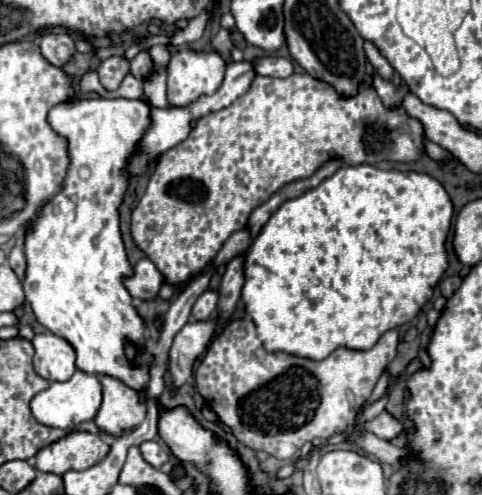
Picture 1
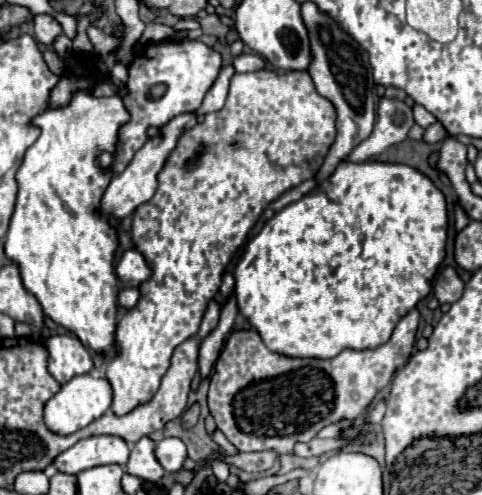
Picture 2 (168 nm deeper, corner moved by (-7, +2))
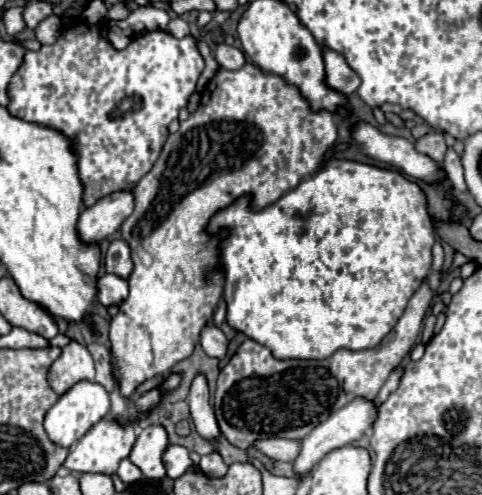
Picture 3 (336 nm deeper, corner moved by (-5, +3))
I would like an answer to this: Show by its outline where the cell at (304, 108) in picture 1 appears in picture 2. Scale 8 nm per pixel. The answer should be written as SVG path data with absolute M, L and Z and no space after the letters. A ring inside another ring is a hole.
M274 69L234 75L224 109L208 113L202 123L196 123L180 135L176 149L172 149L158 173L154 197L140 205L132 217L130 233L134 247L144 255L152 275L140 285L136 307L128 309L116 325L114 339L118 351L108 359L106 367L106 377L114 389L112 411L116 415L130 413L138 405L150 401L158 391L174 349L196 335L204 309L218 293L228 263L244 245L264 209L288 189L314 177L334 139L336 111L326 97L316 93L308 71L278 73Z

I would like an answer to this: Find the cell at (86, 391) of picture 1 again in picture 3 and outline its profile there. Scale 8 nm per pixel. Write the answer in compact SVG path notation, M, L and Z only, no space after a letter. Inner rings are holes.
M76 382L68 392L64 392L58 402L46 412L44 428L50 436L50 440L58 446L70 448L74 442L78 442L96 422L100 422L110 412L110 396L98 382Z

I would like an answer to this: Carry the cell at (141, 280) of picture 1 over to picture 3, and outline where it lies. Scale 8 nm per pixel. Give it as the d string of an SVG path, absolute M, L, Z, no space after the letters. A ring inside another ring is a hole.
M112 240L108 252L106 252L106 272L108 274L116 274L120 278L128 278L132 274L134 262L132 262L132 250L124 240Z

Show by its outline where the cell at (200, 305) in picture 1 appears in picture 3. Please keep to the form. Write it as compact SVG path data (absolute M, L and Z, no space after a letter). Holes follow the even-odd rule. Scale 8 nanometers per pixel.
M208 324L208 326L204 326L204 330L200 334L200 346L204 348L204 352L208 356L224 358L226 356L226 348L228 348L228 338L224 336L224 332L218 326Z

